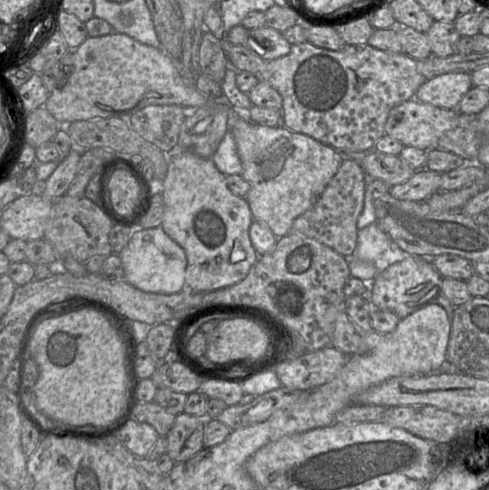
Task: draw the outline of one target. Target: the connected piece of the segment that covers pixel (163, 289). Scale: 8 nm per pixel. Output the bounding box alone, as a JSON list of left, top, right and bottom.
[118,226,187,294]

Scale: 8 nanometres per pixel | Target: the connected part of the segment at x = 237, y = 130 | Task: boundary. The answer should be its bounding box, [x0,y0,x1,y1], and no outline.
[227,108,344,237]

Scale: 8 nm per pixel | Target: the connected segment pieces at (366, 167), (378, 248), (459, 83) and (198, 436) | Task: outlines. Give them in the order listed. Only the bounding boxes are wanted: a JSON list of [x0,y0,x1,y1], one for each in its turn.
[[361,151,414,187],[348,222,393,281],[415,72,472,109],[165,412,206,463]]

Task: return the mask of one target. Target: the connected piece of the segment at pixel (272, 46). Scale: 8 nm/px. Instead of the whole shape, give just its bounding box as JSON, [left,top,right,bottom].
[246,26,292,61]

